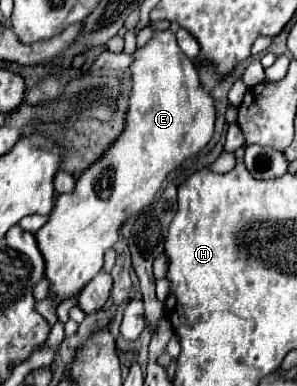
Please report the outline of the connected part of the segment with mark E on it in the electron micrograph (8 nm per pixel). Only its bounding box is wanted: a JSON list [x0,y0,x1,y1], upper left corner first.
[35,31,215,303]

